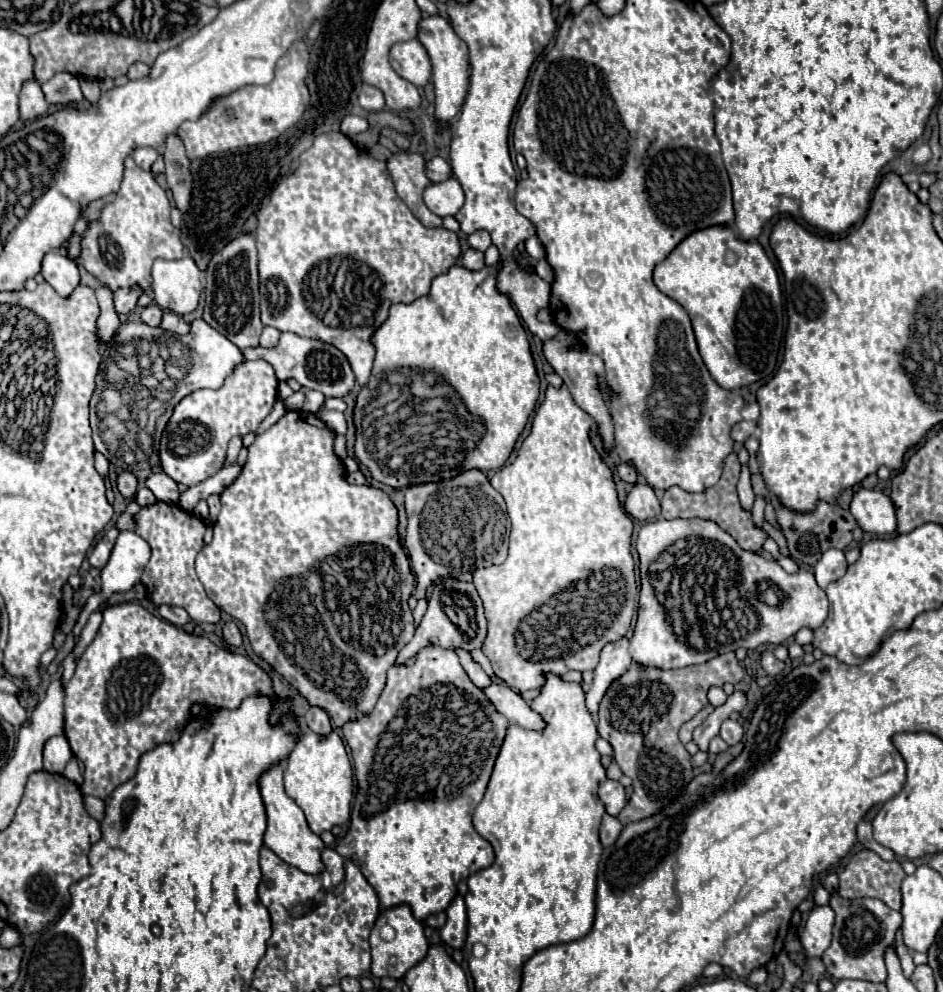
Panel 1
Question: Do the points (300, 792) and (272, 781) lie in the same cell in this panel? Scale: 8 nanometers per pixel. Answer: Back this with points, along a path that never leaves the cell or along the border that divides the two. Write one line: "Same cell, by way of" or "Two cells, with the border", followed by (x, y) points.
Two cells, with the border (283, 765), (283, 782), (286, 793), (296, 801), (298, 807), (304, 812), (308, 827), (316, 835), (320, 836)

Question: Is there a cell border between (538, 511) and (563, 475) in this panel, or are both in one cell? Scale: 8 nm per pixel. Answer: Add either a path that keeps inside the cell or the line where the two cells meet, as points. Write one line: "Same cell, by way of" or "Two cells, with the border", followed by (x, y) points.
Same cell, by way of (554, 503)

